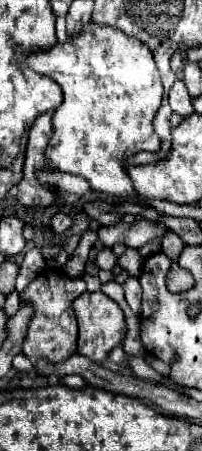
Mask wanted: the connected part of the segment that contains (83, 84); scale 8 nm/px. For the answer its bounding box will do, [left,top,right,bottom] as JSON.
[27,21,163,197]

